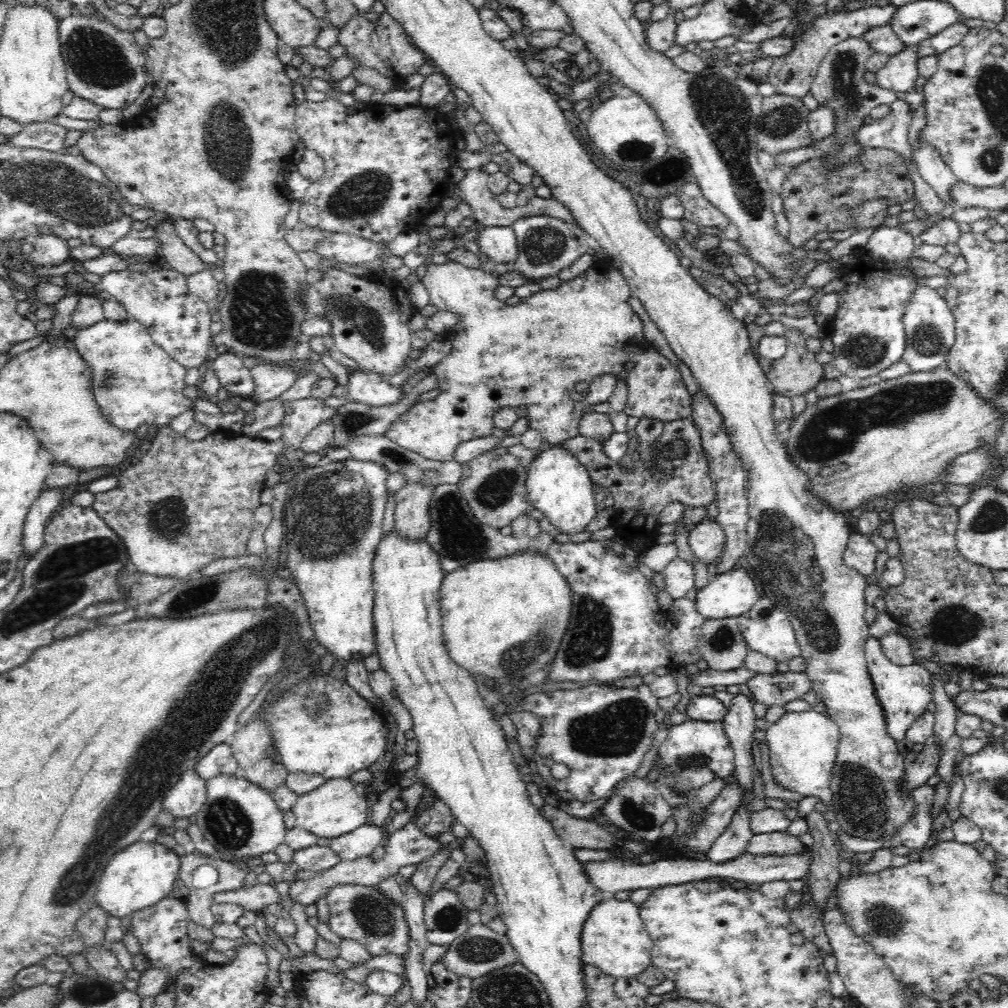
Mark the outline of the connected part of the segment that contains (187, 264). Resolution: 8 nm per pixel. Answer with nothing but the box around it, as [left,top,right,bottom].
[150,215,206,277]

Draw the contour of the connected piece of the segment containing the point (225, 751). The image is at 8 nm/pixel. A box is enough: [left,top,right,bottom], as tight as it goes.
[194,743,237,781]

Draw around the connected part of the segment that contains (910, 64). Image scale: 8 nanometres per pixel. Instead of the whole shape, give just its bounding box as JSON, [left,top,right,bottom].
[875,45,919,93]

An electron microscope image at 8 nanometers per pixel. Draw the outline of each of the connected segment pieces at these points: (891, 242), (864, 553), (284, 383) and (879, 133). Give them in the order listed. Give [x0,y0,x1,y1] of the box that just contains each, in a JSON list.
[[863,226,916,266],[843,531,877,578],[250,361,298,404],[854,99,915,167]]

